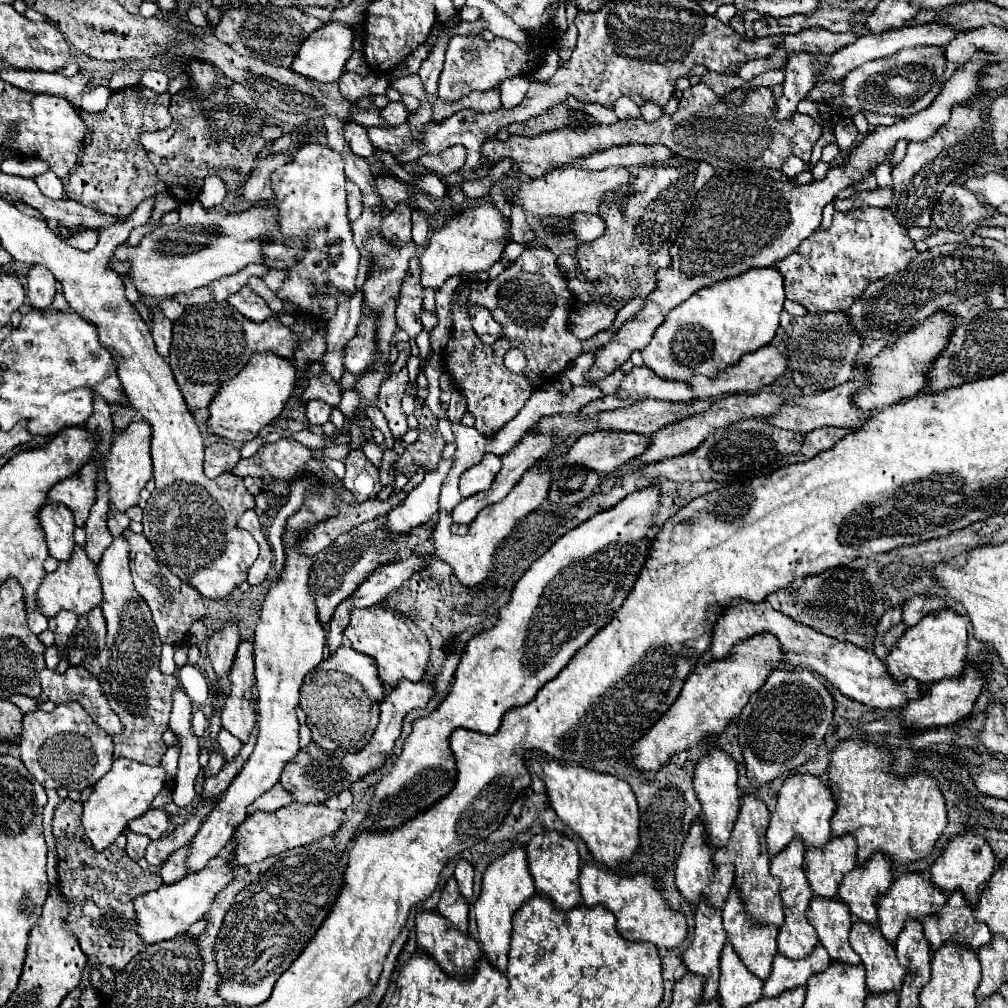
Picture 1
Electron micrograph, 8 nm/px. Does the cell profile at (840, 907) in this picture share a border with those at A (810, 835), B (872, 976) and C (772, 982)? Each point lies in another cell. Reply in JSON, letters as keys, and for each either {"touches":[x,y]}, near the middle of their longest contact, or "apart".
{"A":"apart","B":{"touches":[850,945]},"C":{"touches":[825,949]}}

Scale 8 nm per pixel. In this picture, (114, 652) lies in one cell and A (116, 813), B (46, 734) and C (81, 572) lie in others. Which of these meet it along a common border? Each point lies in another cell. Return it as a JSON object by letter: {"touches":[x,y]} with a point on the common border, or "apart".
{"A":{"touches":[137,761]},"B":{"touches":[112,747]},"C":{"touches":[100,584]}}

